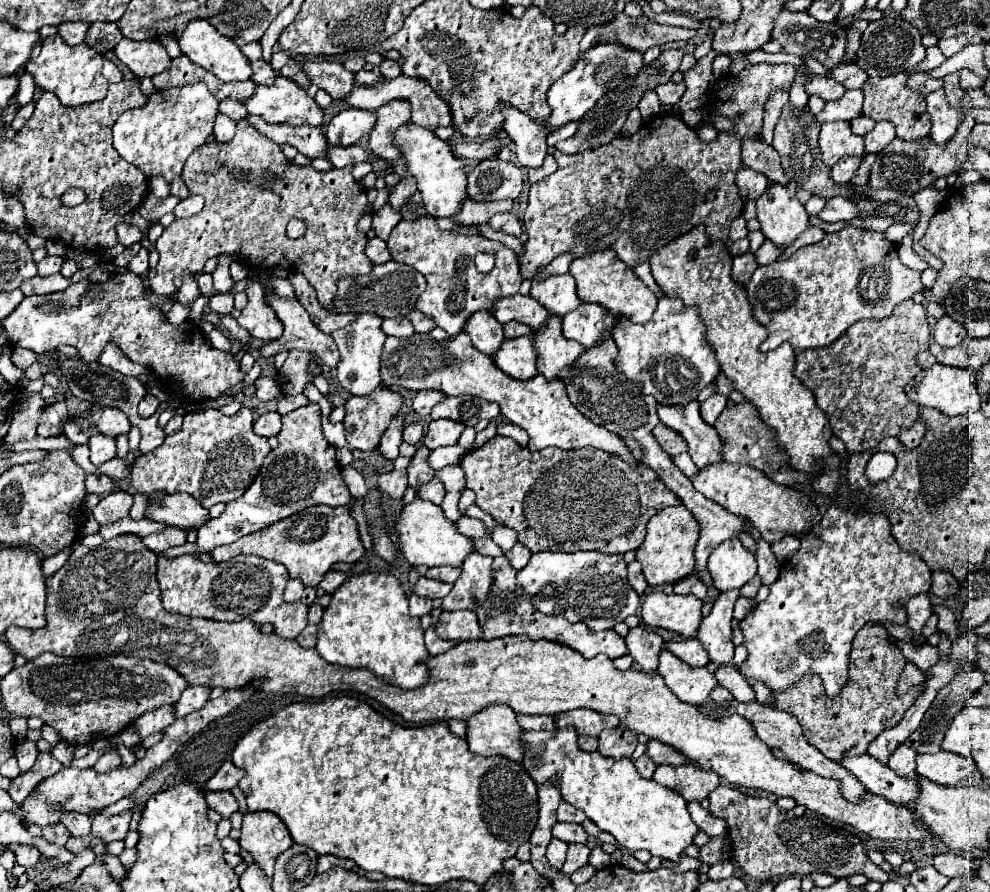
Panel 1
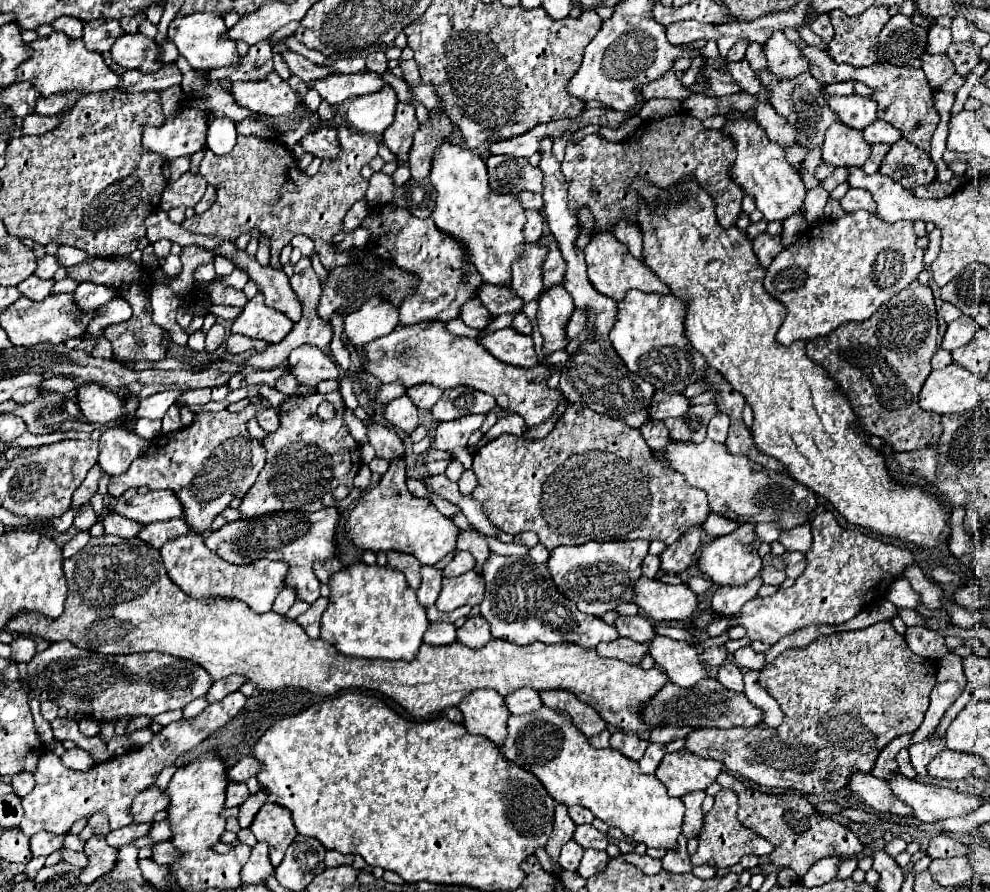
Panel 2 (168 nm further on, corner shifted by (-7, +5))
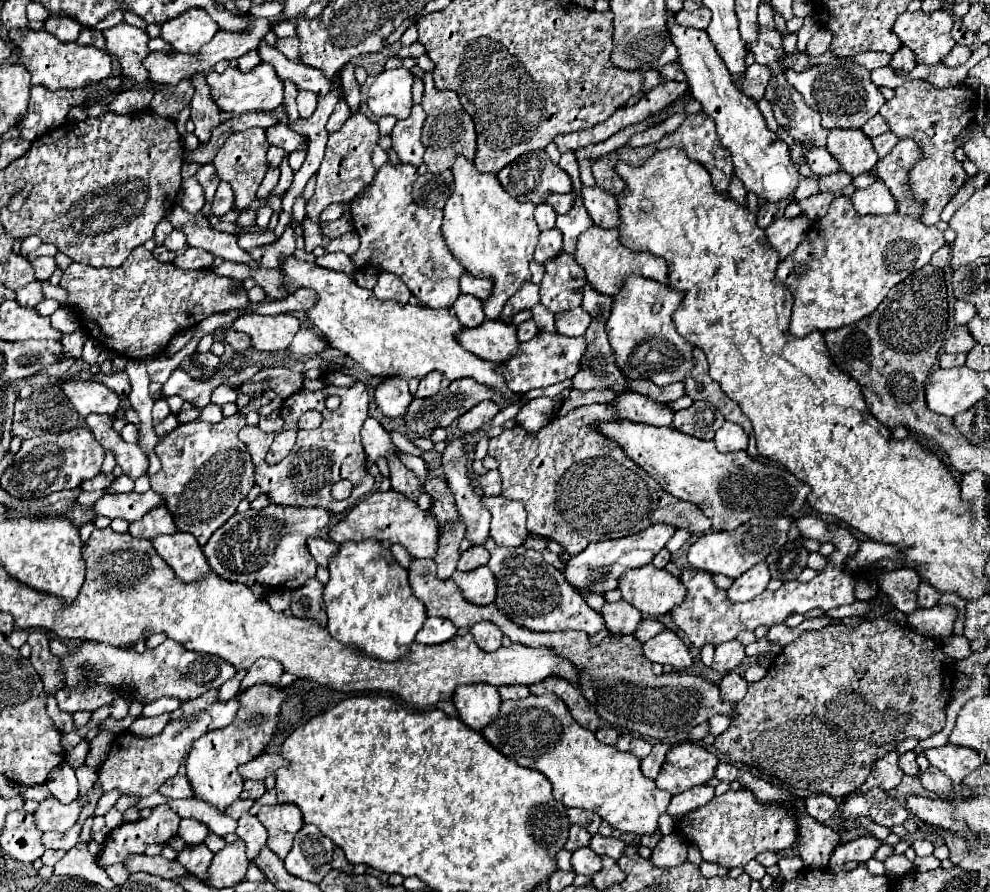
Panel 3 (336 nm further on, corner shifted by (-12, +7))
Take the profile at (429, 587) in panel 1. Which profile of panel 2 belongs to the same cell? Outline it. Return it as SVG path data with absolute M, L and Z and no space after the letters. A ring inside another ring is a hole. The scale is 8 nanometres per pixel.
M473 570L457 578L443 578L441 594L435 606L443 612L453 612L463 604L477 606L483 600L483 590L485 590L483 576L477 576Z

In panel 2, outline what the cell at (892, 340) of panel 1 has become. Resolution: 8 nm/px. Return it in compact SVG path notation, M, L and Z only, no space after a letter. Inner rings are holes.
M919 282L909 284L897 296L893 296L883 308L879 308L869 320L863 322L845 322L835 332L823 338L815 338L807 342L807 356L819 364L829 378L835 380L837 390L845 394L855 412L857 420L853 428L879 436L893 450L909 452L919 450L923 446L931 446L937 442L941 434L939 416L933 412L925 412L917 404L919 390L931 372L931 356L937 352L937 312L929 286L921 286Z

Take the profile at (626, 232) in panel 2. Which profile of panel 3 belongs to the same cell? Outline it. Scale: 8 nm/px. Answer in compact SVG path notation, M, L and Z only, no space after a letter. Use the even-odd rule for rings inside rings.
M582 186L580 190L582 202L596 226L602 228L618 228L620 218L618 218L618 204L612 194L606 194L600 186Z

